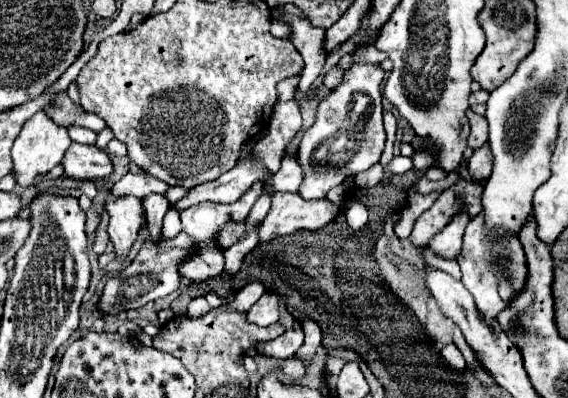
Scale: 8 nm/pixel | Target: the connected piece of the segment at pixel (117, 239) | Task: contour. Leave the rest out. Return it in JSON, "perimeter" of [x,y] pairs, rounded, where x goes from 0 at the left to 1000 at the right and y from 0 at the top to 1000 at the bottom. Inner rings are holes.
{"perimeter":[[[187,477],[183,528],[194,543],[190,588],[201,608],[204,638],[222,643],[243,593],[250,558],[257,553],[250,503],[243,503],[239,492],[201,492],[197,477]]]}

